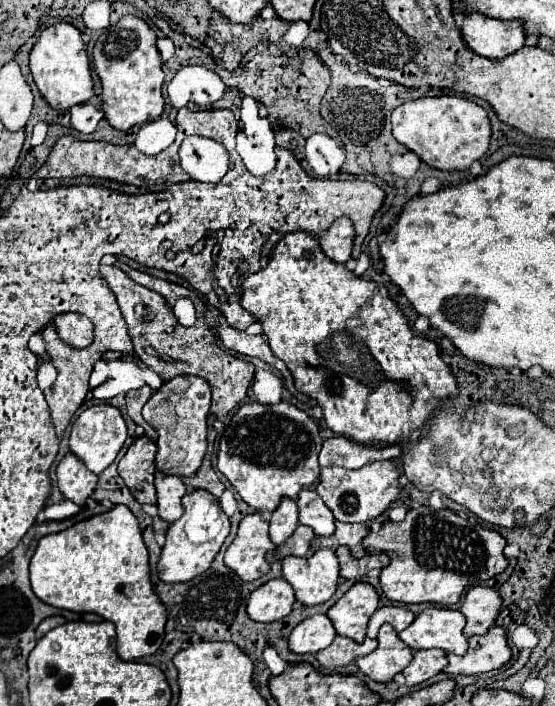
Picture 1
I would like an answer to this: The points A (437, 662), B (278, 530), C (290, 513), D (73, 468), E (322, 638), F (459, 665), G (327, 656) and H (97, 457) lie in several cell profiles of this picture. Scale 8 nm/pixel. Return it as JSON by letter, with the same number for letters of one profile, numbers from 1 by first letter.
{"A":1,"B":2,"C":2,"D":3,"E":4,"F":5,"G":6,"H":7}

